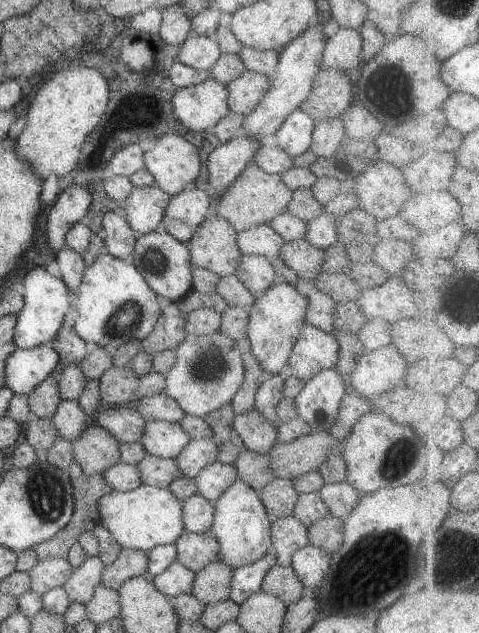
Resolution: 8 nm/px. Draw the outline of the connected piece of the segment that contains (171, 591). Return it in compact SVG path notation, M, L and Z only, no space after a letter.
M174 561L164 571L153 576L144 575L144 578L150 580L162 595L171 599L180 594L188 594L194 576L195 572Z

